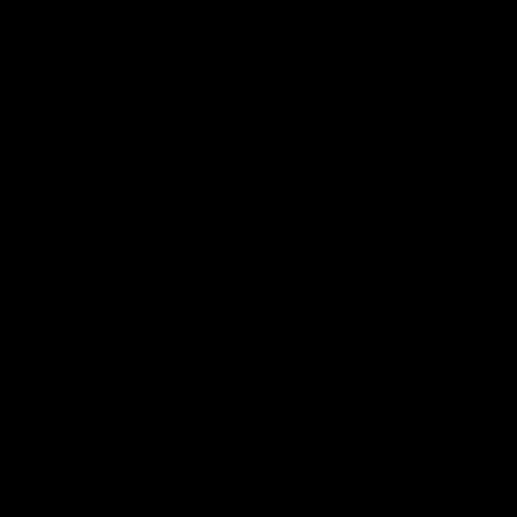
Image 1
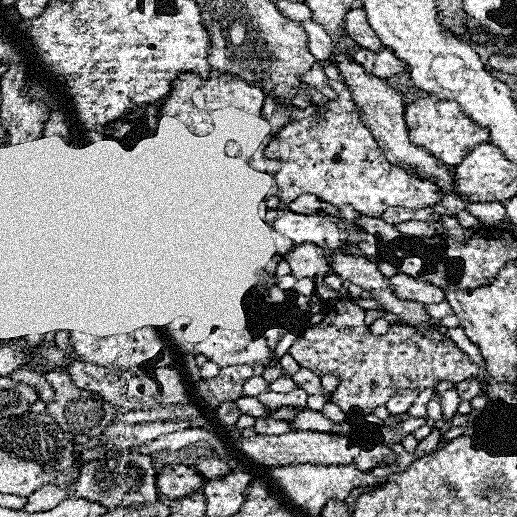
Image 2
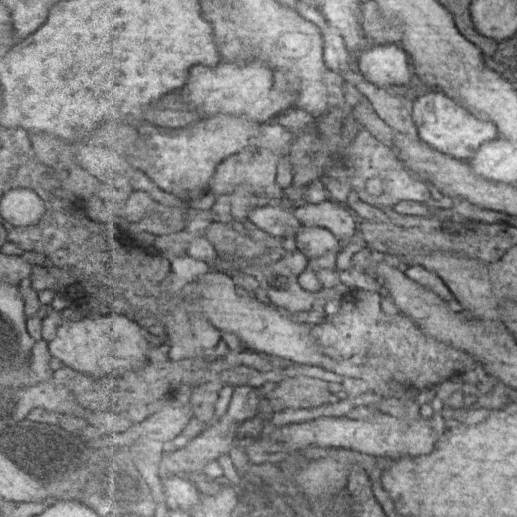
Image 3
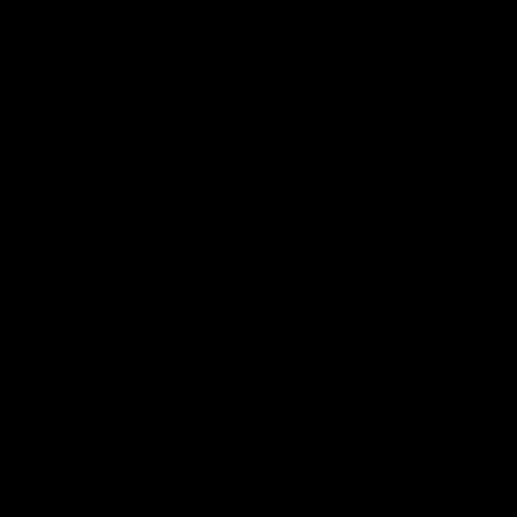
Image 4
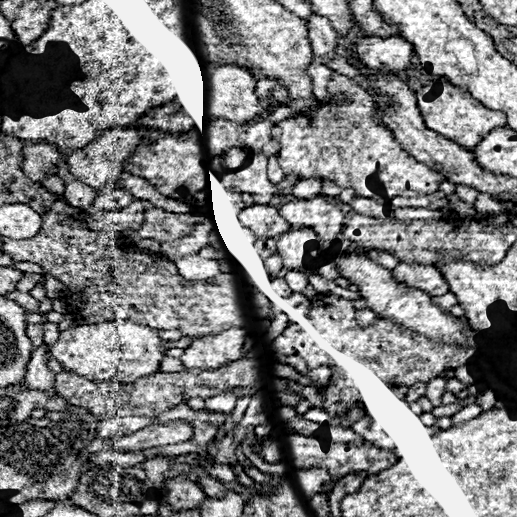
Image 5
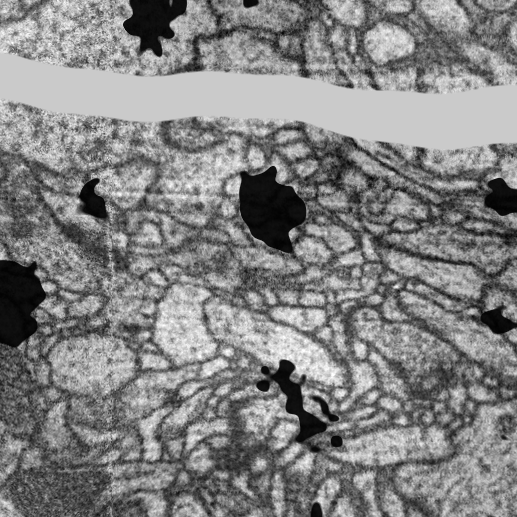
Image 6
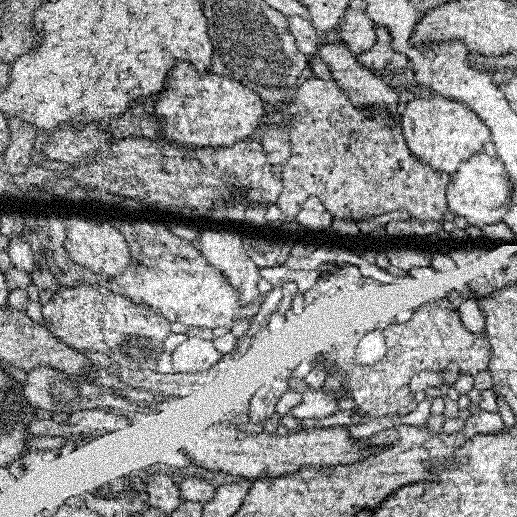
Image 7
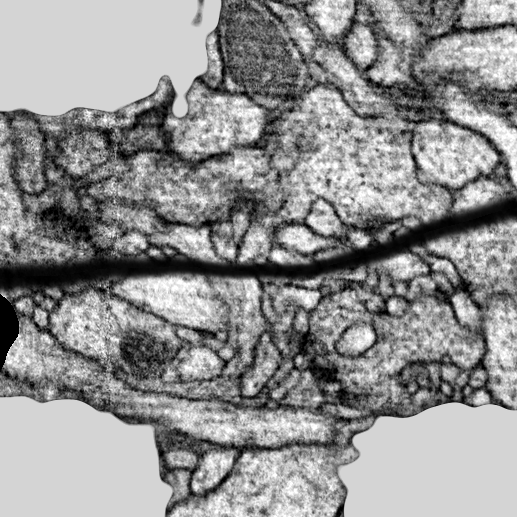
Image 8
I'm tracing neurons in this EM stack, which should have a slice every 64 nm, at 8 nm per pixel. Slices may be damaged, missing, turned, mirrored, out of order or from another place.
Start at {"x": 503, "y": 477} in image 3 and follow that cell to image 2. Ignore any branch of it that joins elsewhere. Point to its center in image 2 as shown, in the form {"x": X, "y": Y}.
{"x": 474, "y": 497}

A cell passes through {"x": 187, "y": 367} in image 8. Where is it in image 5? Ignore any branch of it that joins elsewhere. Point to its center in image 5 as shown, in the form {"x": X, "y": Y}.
{"x": 210, "y": 351}

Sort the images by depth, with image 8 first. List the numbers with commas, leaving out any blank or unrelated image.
8, 7, 2, 5, 3, 6

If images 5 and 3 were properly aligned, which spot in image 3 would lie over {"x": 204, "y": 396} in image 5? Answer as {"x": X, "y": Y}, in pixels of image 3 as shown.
{"x": 189, "y": 393}

